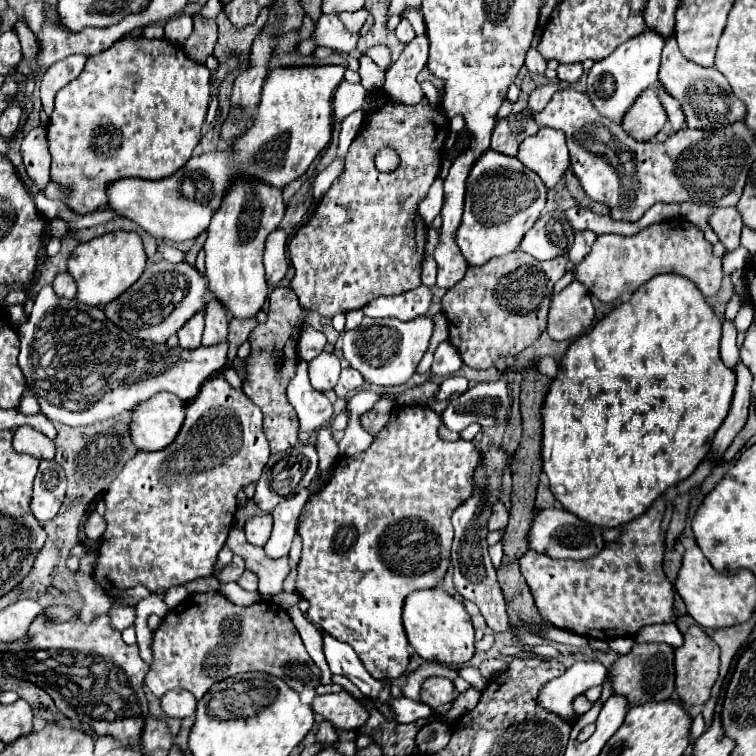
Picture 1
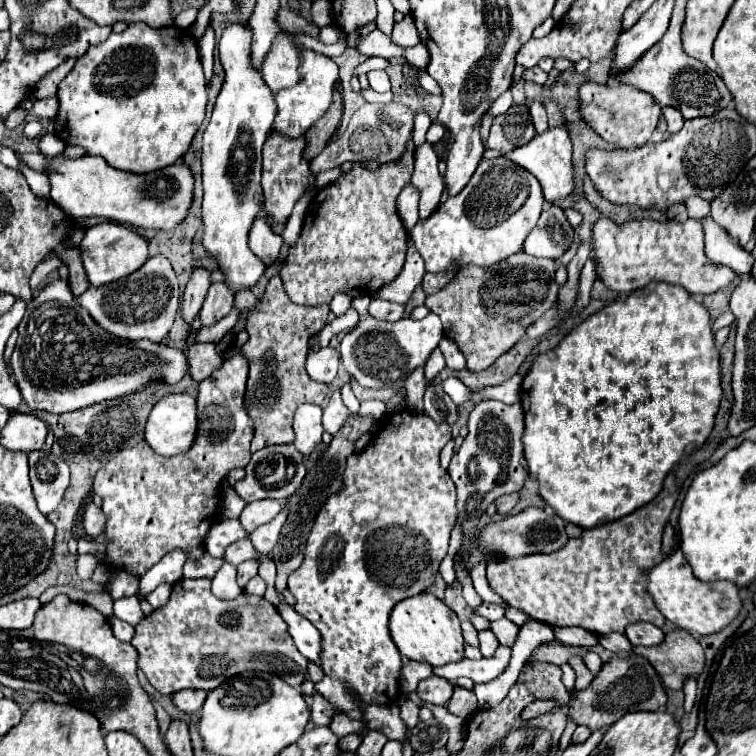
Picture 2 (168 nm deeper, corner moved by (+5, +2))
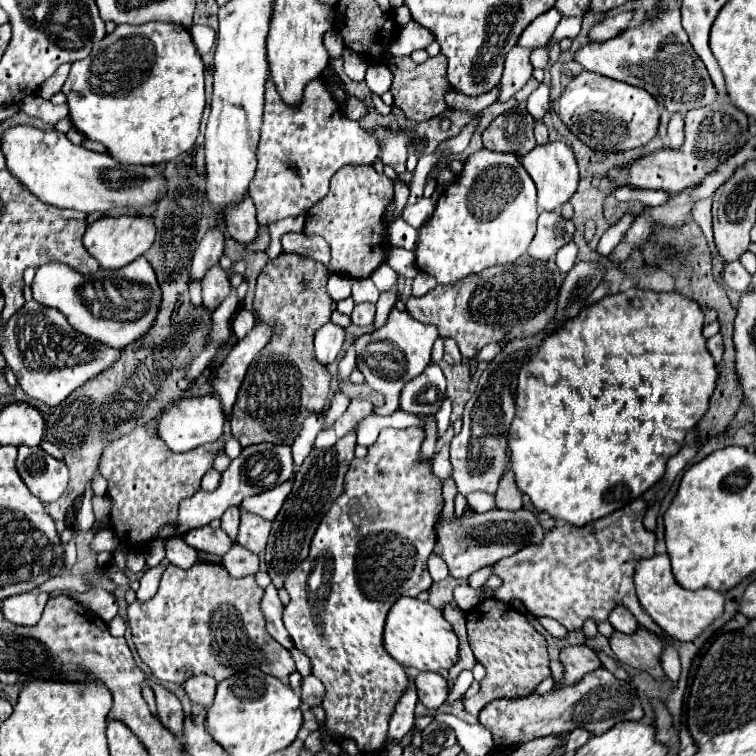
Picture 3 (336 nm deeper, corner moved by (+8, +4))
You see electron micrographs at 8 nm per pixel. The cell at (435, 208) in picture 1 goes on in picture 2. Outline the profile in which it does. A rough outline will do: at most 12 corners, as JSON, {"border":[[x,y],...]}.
{"border":[[429,142],[415,152],[411,184],[419,218],[431,216],[443,194],[437,154]]}

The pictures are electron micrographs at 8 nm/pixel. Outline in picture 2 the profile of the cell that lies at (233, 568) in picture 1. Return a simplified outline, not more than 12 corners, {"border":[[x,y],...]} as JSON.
{"border":[[203,554],[187,560],[183,570],[187,578],[213,578],[223,558]]}

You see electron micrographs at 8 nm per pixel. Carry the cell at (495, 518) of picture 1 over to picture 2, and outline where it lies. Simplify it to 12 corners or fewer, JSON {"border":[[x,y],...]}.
{"border":[[507,494],[495,500],[499,514],[509,514],[519,494]]}

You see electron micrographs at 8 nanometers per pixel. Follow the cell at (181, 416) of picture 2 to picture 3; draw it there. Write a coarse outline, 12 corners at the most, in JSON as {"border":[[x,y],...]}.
{"border":[[212,394],[164,410],[158,434],[186,452],[220,440],[226,414]]}

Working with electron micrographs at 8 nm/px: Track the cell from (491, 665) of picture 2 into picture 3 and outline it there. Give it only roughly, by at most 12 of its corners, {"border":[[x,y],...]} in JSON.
{"border":[[414,680],[396,704],[388,746],[398,744],[414,726],[418,702]]}

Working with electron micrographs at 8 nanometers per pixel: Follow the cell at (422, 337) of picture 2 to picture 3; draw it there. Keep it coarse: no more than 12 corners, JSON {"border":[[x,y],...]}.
{"border":[[390,310],[354,340],[358,370],[398,410],[400,390],[430,364],[436,326]]}

